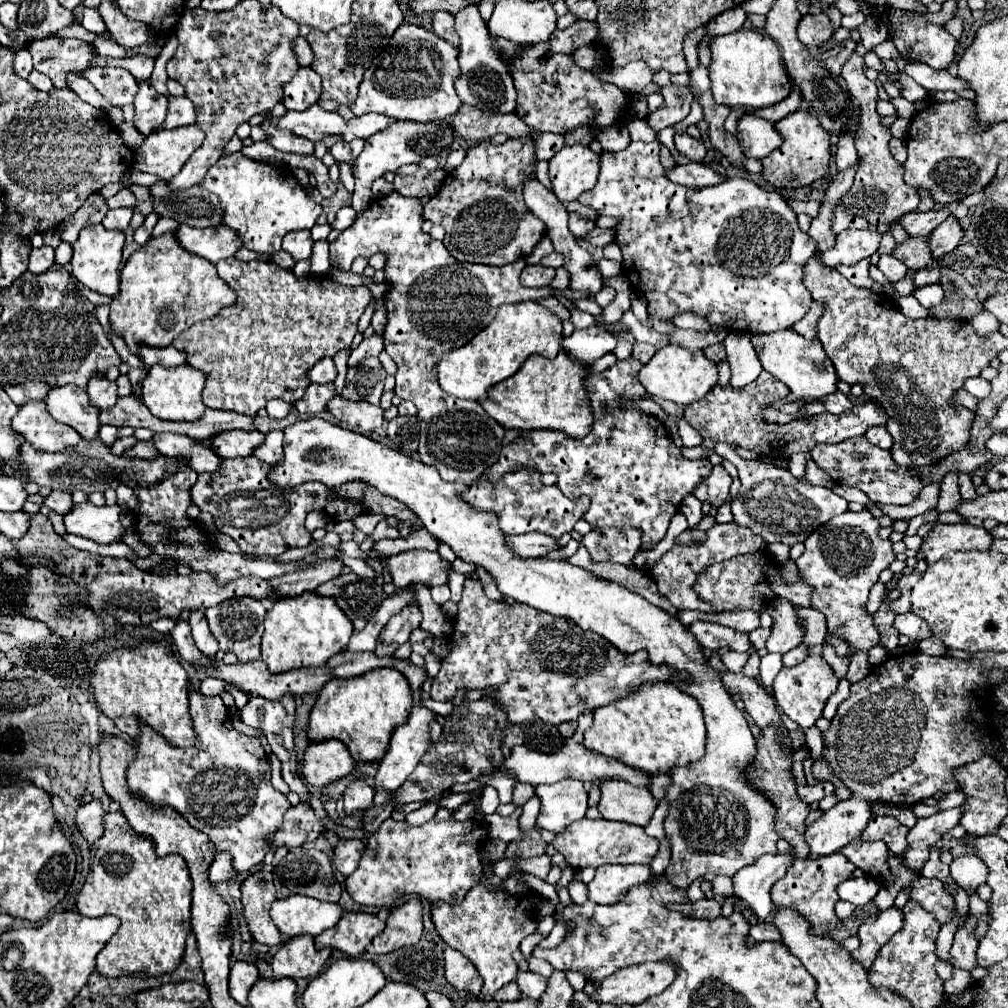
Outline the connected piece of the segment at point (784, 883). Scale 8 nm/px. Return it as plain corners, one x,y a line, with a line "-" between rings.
834,852
834,854
830,854
826,858
820,858
820,860
812,860
812,858
800,860
800,858
796,858
792,862
792,866
788,868
786,876
780,878
772,886
772,902
774,902
774,906
786,904
786,908
792,908
792,910
800,912
806,920
812,922
814,932
828,934
838,922
838,918
834,914
834,904
838,902
836,888
838,888
840,882
844,882
846,878
852,876
854,868
856,866
840,852

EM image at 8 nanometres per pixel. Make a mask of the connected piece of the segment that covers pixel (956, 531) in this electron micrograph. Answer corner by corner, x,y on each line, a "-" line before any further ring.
936,524
936,528
924,538
920,550
928,564
940,560
952,550
990,550
994,536
984,526
960,524

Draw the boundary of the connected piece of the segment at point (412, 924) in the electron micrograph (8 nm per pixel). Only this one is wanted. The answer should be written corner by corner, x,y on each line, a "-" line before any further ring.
414,896
390,910
386,928
372,940
376,954
388,954
402,946
412,946
422,936
422,904

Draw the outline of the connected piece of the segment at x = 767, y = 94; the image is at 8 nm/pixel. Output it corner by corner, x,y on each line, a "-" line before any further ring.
738,30
732,34
722,34
710,42
710,90
714,102
720,102
730,108
742,108
754,112
784,100
790,92
790,78
782,66
782,54
778,44
758,32
758,30

